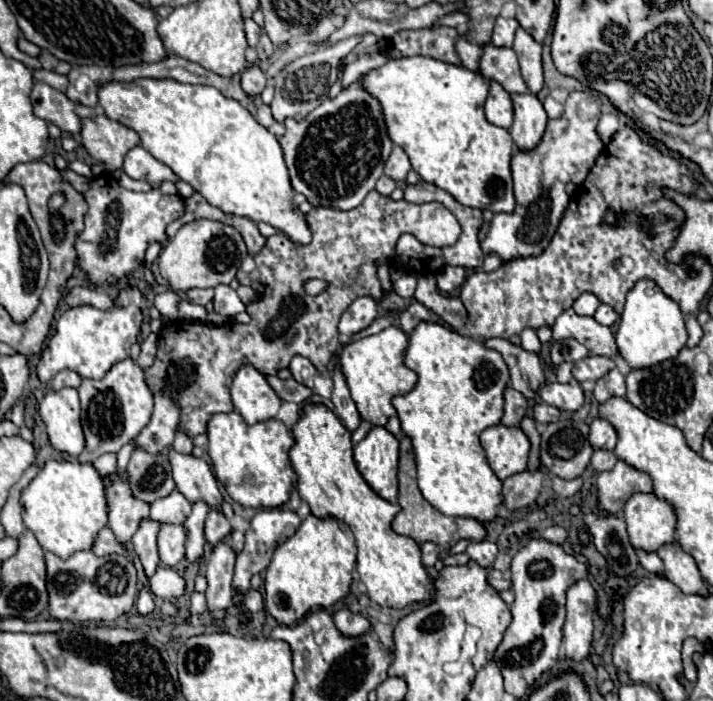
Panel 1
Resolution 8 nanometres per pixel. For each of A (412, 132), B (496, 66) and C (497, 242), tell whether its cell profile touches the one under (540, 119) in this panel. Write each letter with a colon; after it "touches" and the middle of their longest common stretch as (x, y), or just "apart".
A: touches (512, 138)
B: touches (519, 93)
C: touches (538, 141)

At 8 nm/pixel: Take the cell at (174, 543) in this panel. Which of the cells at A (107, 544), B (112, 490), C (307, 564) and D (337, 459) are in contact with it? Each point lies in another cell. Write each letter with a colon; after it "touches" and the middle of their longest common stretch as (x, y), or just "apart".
A: apart
B: apart
C: apart
D: apart

